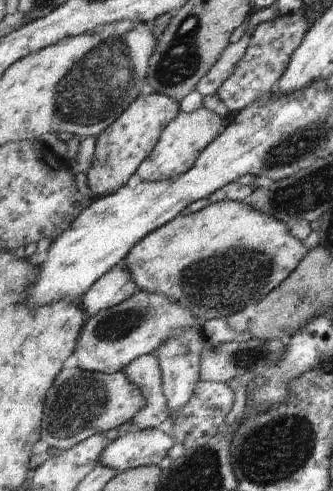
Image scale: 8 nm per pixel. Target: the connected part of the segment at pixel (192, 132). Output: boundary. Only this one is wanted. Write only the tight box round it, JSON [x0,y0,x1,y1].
[138,108,223,182]

